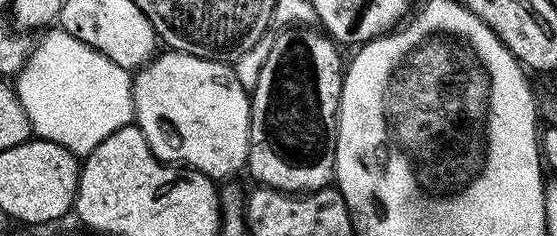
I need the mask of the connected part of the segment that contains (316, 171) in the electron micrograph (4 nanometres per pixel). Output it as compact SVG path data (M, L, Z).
M292 25L281 30L280 36L272 43L272 48L267 49L263 56L261 72L258 73L257 85L250 92L250 106L252 116L248 126L248 161L246 164L247 174L252 174L256 178L257 184L273 187L279 191L289 193L307 193L310 191L321 191L323 187L329 186L333 182L336 173L336 118L340 112L340 94L344 84L344 73L346 70L345 60L340 60L341 48L323 30L315 29L311 31L308 25Z

